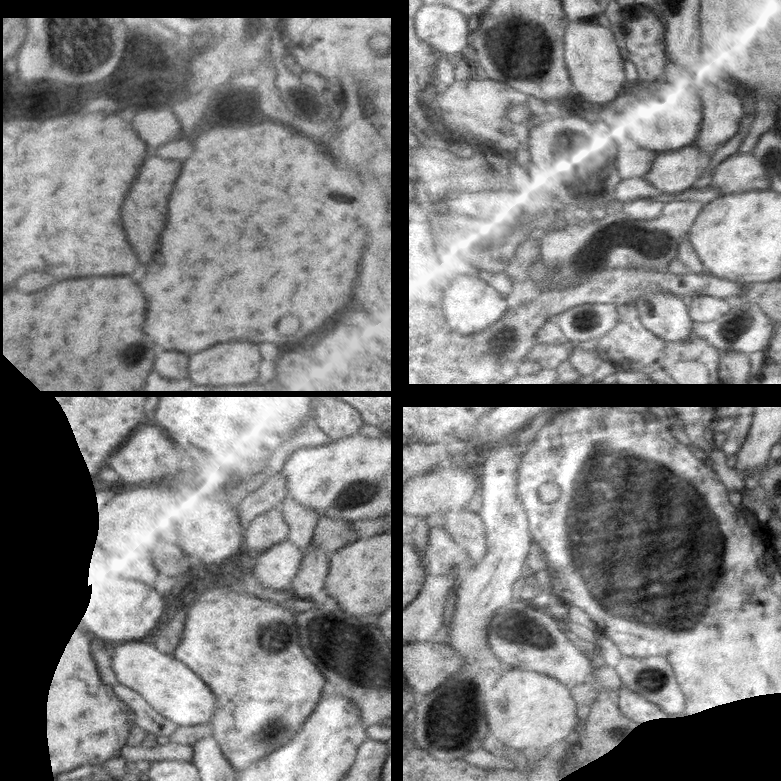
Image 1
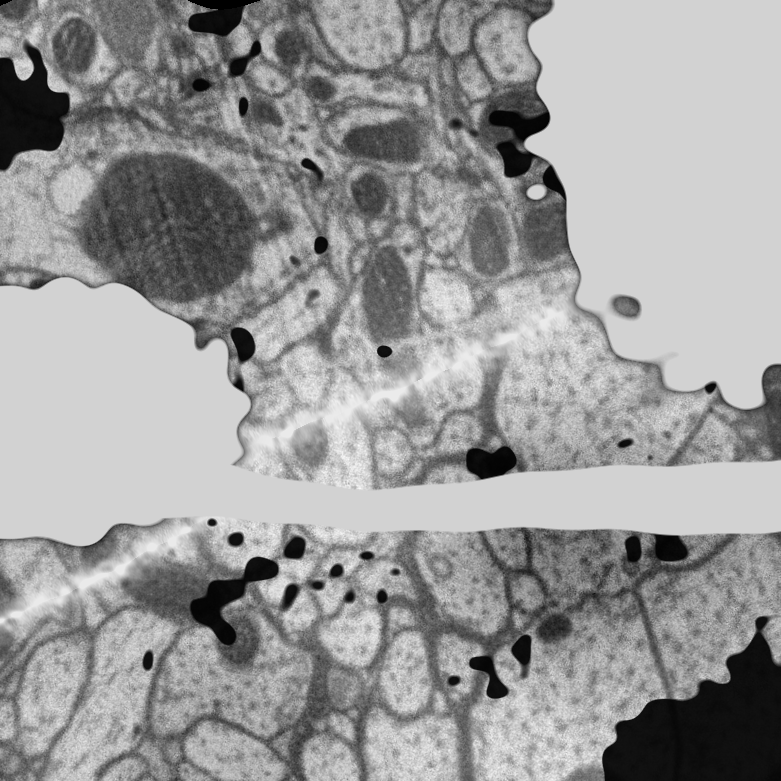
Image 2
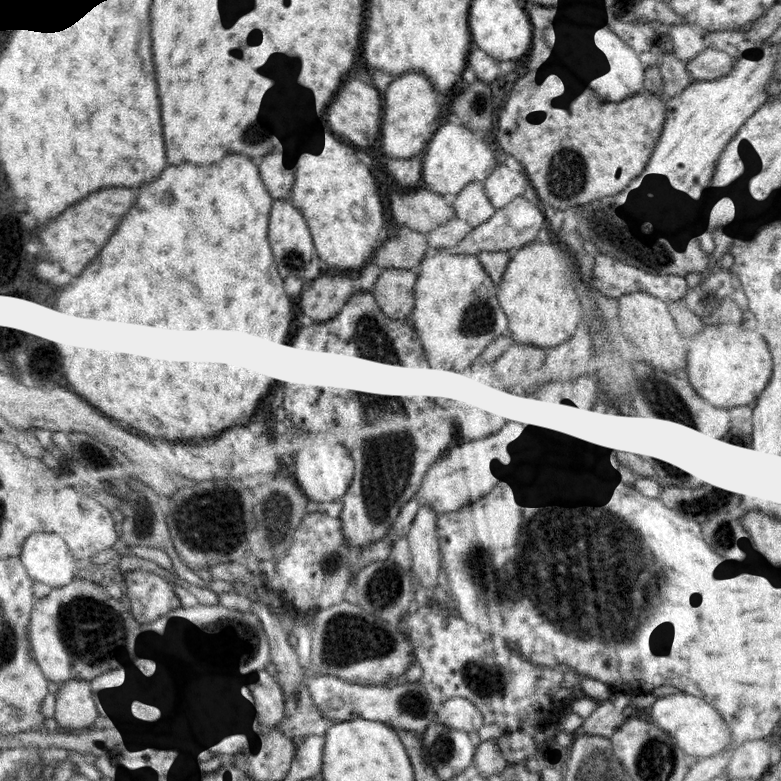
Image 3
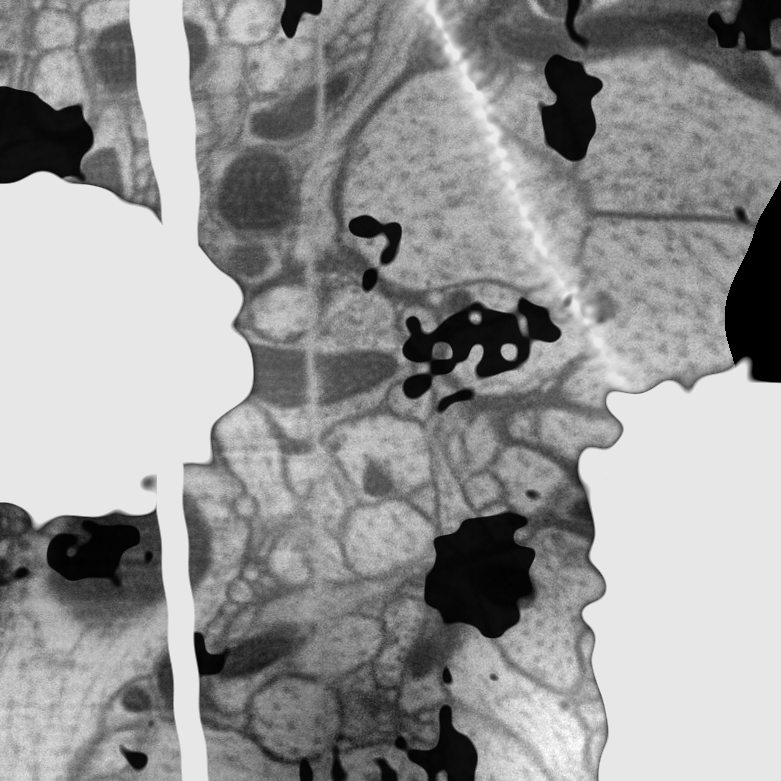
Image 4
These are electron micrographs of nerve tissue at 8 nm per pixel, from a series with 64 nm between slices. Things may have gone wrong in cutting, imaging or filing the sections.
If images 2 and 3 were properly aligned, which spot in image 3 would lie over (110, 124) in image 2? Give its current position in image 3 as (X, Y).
(634, 682)

